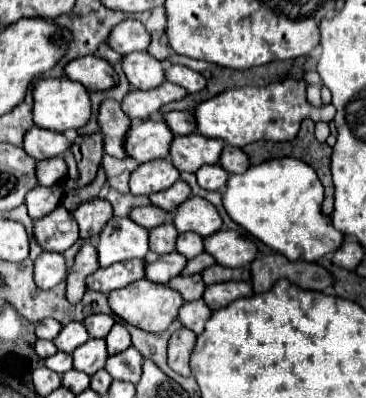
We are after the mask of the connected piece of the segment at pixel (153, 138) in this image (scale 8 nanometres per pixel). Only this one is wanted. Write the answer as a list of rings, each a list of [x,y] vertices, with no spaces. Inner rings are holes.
[[[145,119],[137,127],[133,123],[133,127],[129,129],[125,151],[139,163],[165,159],[169,155],[169,145],[173,137],[173,131],[165,125],[163,119]]]

